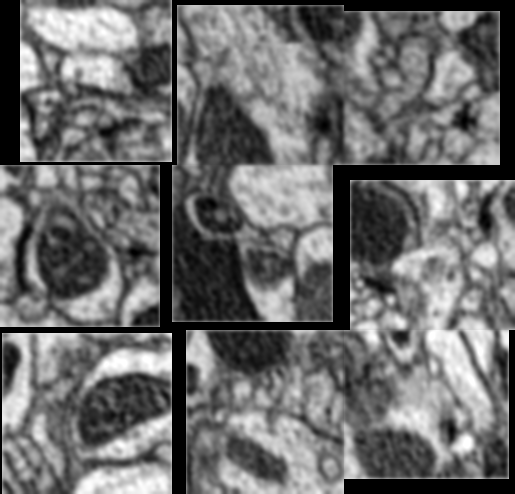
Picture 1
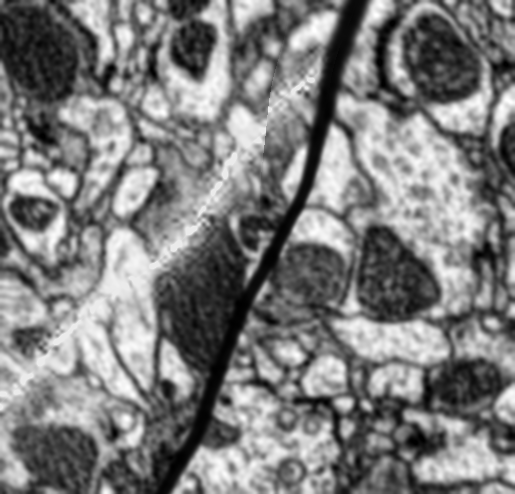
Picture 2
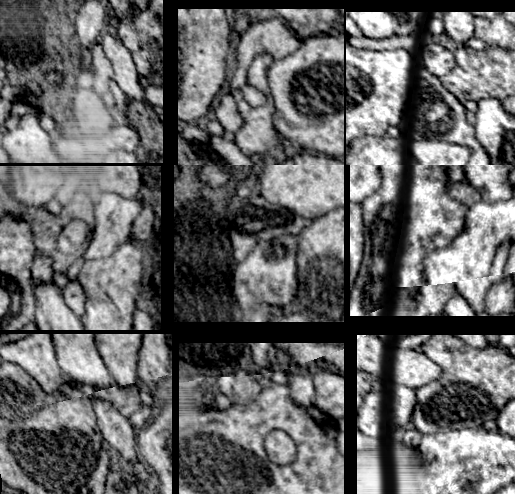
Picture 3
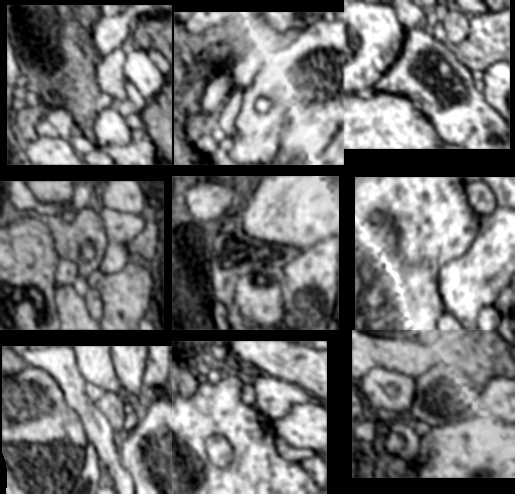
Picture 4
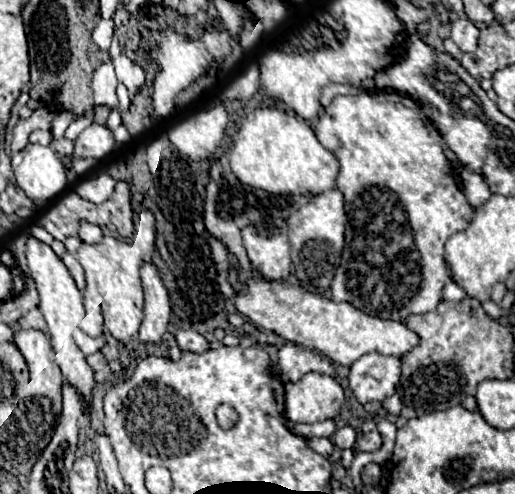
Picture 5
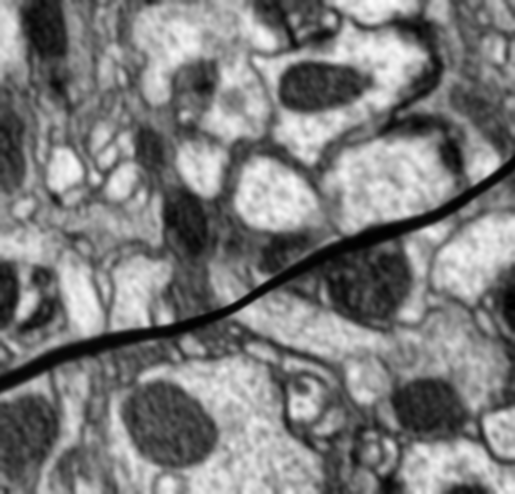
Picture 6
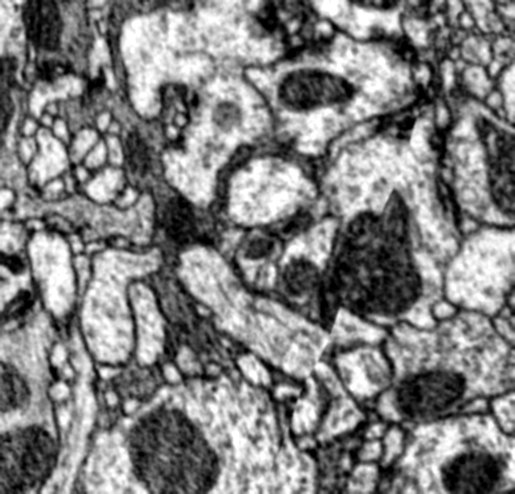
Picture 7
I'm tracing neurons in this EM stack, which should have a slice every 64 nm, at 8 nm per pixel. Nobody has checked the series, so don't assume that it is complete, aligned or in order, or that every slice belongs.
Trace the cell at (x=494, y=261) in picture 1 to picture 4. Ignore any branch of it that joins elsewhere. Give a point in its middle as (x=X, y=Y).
(x=140, y=69)

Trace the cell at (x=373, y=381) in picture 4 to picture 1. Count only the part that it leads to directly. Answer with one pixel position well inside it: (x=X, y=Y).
(x=95, y=71)

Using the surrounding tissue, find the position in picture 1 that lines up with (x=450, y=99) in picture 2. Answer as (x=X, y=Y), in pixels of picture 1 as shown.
(x=79, y=295)

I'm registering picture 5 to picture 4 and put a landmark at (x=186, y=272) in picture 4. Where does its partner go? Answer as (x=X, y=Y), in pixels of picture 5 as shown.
(x=181, y=224)

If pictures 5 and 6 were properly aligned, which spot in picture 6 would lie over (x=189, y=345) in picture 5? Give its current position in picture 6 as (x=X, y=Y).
(x=194, y=354)

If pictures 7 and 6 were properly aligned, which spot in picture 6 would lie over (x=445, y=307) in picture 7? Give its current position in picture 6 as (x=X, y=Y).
(x=428, y=298)

